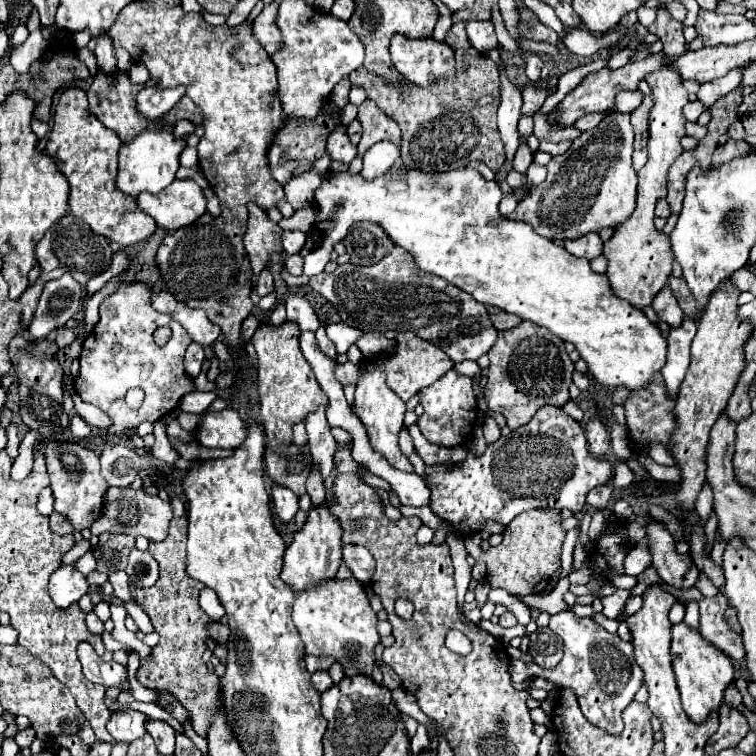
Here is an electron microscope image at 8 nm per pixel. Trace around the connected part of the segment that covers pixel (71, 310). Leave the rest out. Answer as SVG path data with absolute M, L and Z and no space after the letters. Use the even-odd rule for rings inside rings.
M63 273L63 277L49 281L41 293L33 321L29 323L29 335L47 337L59 325L65 325L79 313L83 297L85 287L79 285L71 273Z

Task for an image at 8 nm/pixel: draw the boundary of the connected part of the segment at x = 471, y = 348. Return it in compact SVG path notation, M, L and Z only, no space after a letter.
M397 245L387 257L383 257L383 261L379 261L373 267L357 267L351 263L337 265L333 273L323 271L311 277L309 285L313 291L321 293L327 301L331 301L331 305L337 309L345 325L355 327L359 331L375 331L375 333L385 333L385 331L401 333L401 331L411 329L421 339L443 349L451 357L453 363L461 363L467 359L477 361L481 355L489 353L489 349L495 345L495 339L497 339L497 329L491 325L487 307L483 303L475 301L469 293L457 289L455 285L443 281L441 277L415 269L415 265L411 265L411 259L407 257L407 251L399 249Z

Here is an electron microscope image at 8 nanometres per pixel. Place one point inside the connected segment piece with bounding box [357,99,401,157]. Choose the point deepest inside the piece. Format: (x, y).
(377, 126)

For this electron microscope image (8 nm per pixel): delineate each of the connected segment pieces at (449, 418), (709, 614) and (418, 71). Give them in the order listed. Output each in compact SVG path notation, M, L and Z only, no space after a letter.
M449 369L433 385L421 389L419 399L421 399L425 413L419 417L417 425L419 425L421 433L431 443L443 445L443 447L455 447L455 445L461 445L467 441L467 437L473 429L473 421L469 419L469 415L477 415L477 411L475 411L477 409L477 397L473 391L473 379L471 377L461 375L455 369Z
M715 595L715 597L701 597L699 607L701 607L701 635L711 641L715 647L723 649L725 655L729 655L735 661L745 659L745 649L743 649L743 639L735 631L729 629L725 623L725 609L727 609L727 599L725 595Z
M395 35L389 51L397 71L415 85L431 85L431 81L447 79L455 73L455 55L447 43Z

